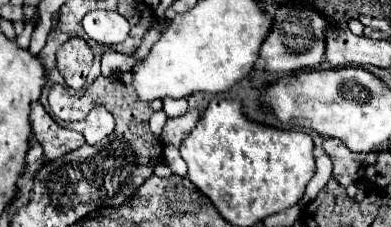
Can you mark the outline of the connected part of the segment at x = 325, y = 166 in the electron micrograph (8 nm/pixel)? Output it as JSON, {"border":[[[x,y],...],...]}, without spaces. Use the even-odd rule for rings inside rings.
{"border":[[[316,149],[316,173],[314,177],[310,179],[310,183],[306,185],[306,193],[304,193],[304,203],[310,203],[316,199],[318,191],[322,191],[322,187],[326,187],[326,184],[330,180],[332,175],[333,164],[330,157],[326,155],[324,149]]]}

